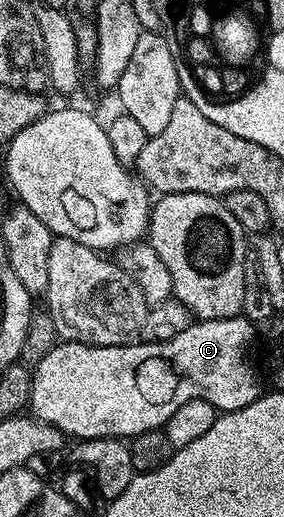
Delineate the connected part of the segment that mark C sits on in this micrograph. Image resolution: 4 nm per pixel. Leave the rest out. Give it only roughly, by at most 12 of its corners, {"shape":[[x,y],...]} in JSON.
{"shape":[[257,327],[168,342],[61,341],[30,410],[73,439],[131,440],[186,400],[261,397]]}

